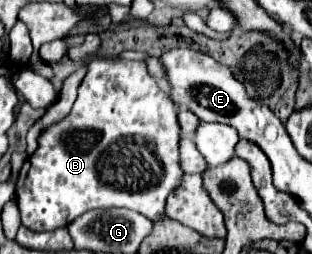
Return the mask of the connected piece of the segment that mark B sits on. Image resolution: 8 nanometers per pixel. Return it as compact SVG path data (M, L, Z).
M90 61L70 115L58 125L46 129L38 143L36 153L24 161L16 183L22 225L32 231L66 227L82 213L106 207L134 209L150 221L158 221L166 217L166 199L170 193L174 193L184 175L178 151L178 107L150 77L144 61Z

